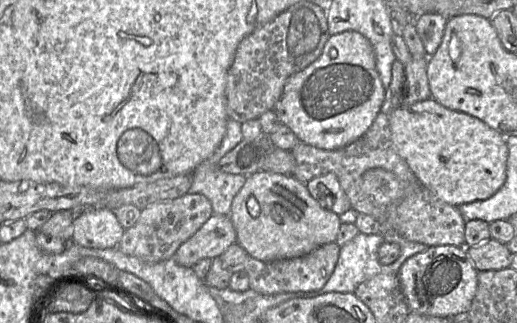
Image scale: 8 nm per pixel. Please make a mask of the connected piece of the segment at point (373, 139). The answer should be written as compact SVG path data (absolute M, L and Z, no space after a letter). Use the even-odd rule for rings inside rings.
M382 111L379 112L379 114L378 114L377 117L375 118L374 122L372 123L372 125L370 126L370 128L366 131L366 133L365 133L364 135L362 135L362 136L361 136L359 139L357 139L356 141L350 143L349 145L347 145L347 146L345 146L345 147L343 147L343 148L341 148L341 149L337 149L337 150L323 150L323 149L319 149L319 148L313 147L313 146L311 146L311 145L308 145L308 144L299 142L298 144L296 144L296 145L292 148L292 150L291 150L290 152L291 152L291 154L294 156L294 159L295 159L295 162L296 162L296 167L295 167L294 172L293 172L293 177L294 177L295 179L297 179L298 181L300 181L300 182L303 183L303 184L306 184L308 181L310 181L311 179L313 179L313 178L315 178L315 177L322 176L322 175L326 175L326 174L328 174L328 173L334 174L334 175L337 177L337 179L338 179L338 181L339 181L339 183L340 183L340 185L341 185L341 188L343 189L343 191L344 191L345 194L347 195L347 197L348 197L348 199L349 199L349 201L350 201L350 204L351 204L351 208L355 209L358 213L364 213L364 214L367 214L367 215L369 215L369 216L372 216L375 220L377 220L377 221L379 222L379 224L385 223L385 222L386 222L386 218L389 216L389 214L392 213L392 212L395 210L395 208L396 208L406 197L408 197L409 195L411 195L412 193L414 193L414 192L415 192L416 190L418 190L420 187L423 187L423 186L421 185L420 181L418 180L418 178L417 178L417 177L415 176L415 174L411 171L411 169L409 168L409 166L407 165L407 163L406 163L406 162L399 156L399 154L397 153L397 150L396 150L396 148L395 148L395 146L394 146L394 144L393 144L393 141L392 141L391 130L390 130L390 124L389 124L389 115L383 113ZM373 168L382 168L382 169L385 169L385 170L387 170L387 171L389 171L389 172L392 172L392 173L397 177L397 179L398 179L398 181L399 181L399 188L400 188L400 190L402 191L402 198L401 198L401 200L398 202L398 204L396 205L396 207L395 207L395 204L378 204L371 196L369 196L368 194L366 194L365 192L363 192L363 190L362 190L362 178L363 178L363 175L364 175L364 173L365 173L367 170L373 169Z

